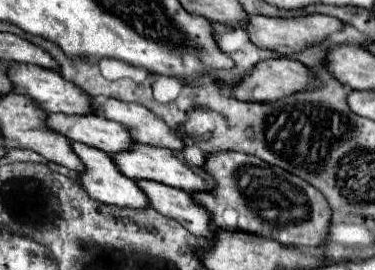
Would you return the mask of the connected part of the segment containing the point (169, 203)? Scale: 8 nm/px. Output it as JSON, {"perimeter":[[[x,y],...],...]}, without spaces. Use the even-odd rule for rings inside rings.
{"perimeter":[[[135,181],[135,185],[139,185],[143,193],[147,193],[147,199],[151,201],[151,207],[155,211],[179,221],[197,237],[213,239],[209,213],[201,205],[197,205],[187,191],[179,191],[159,181]]]}

